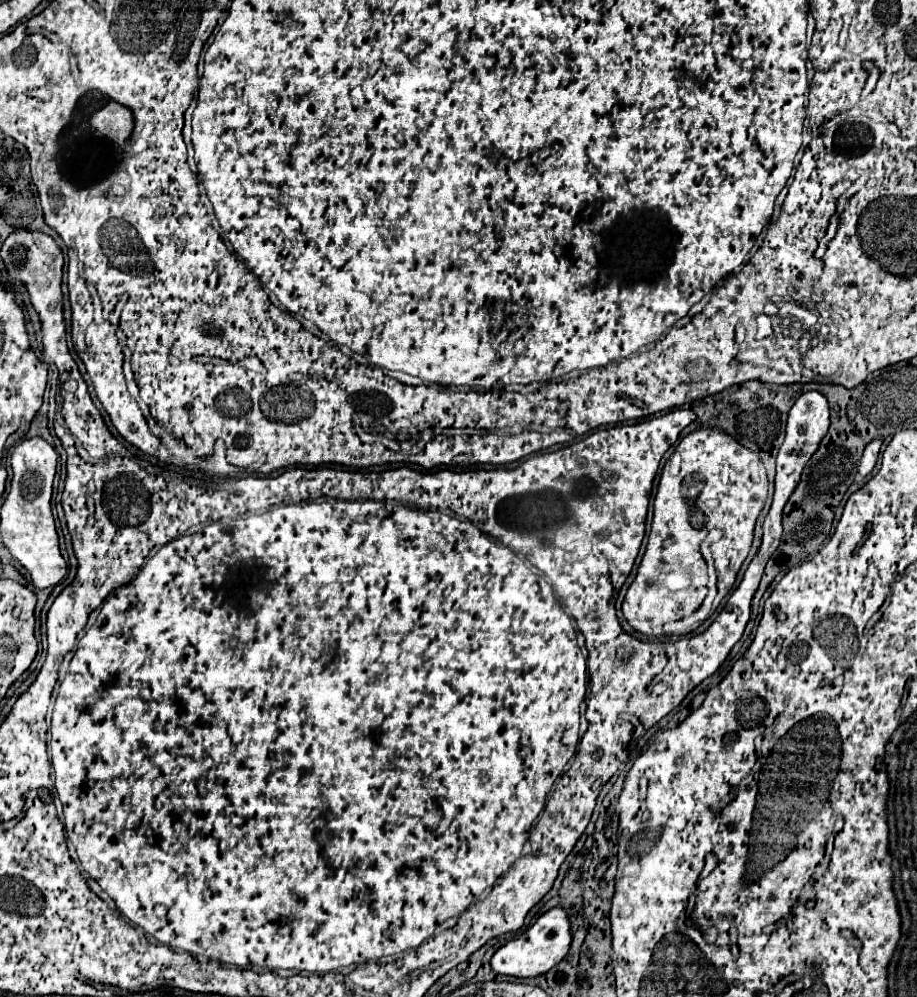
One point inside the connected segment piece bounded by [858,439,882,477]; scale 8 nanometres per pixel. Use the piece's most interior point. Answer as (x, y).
(871, 452)

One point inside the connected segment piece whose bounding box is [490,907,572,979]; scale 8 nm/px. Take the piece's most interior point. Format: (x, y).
(545, 944)

